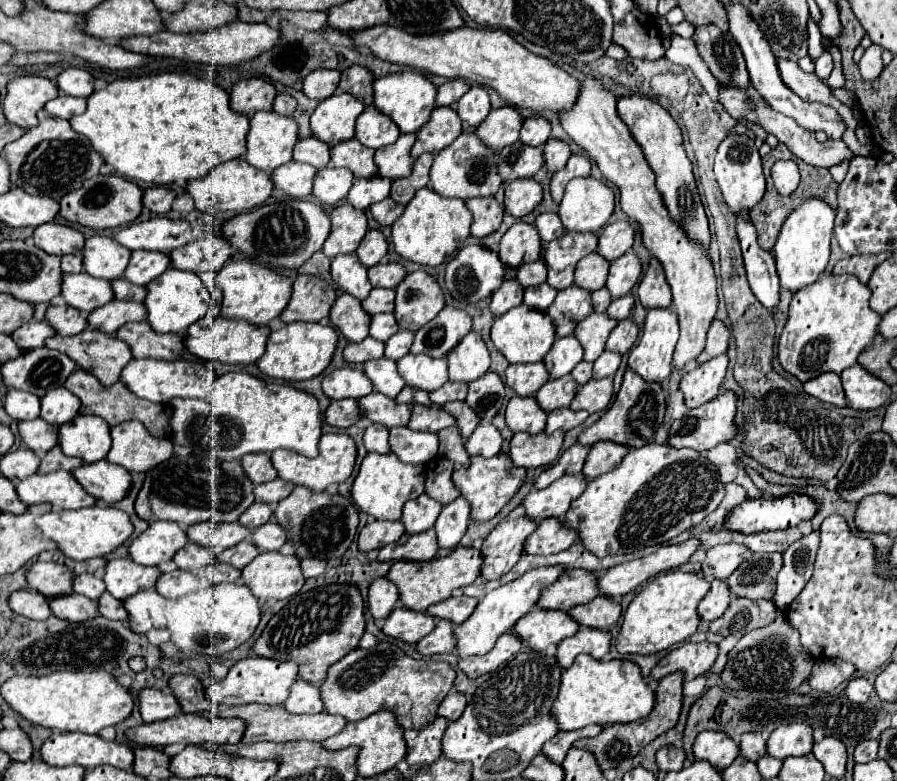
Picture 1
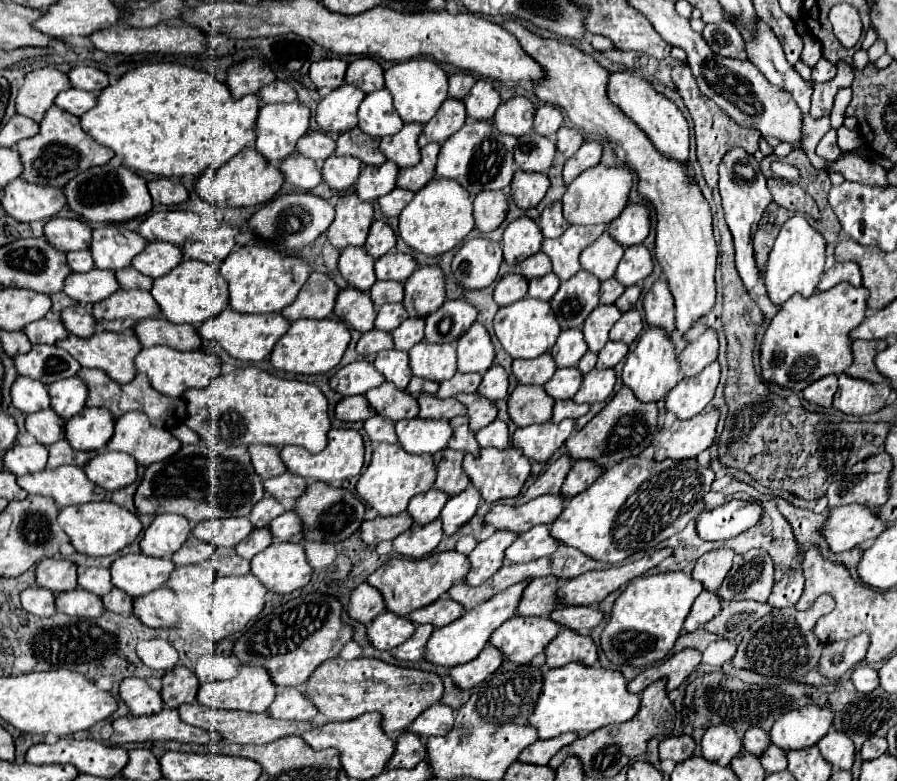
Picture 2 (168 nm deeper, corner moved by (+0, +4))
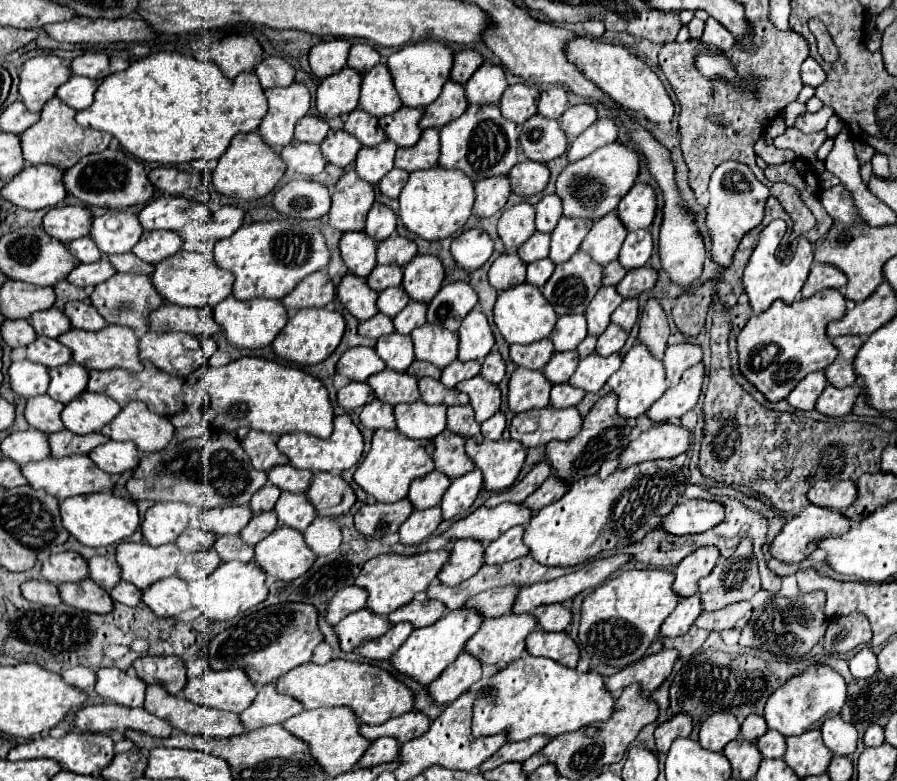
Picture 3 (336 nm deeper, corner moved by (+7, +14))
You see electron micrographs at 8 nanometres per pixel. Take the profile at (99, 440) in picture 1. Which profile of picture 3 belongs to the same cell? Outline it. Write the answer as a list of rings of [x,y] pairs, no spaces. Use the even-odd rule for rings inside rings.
[[[85,390],[63,408],[63,424],[75,434],[99,432],[119,412],[121,406],[113,398]]]

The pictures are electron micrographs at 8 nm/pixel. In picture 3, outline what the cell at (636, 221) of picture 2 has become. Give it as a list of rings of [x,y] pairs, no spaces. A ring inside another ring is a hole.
[[[637,182],[629,194],[619,202],[619,218],[623,220],[627,230],[639,230],[639,228],[649,228],[655,212],[657,212],[657,198],[655,190],[647,184]]]

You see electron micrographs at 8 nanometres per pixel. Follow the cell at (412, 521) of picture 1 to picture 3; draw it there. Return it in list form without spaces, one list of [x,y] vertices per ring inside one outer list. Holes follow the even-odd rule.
[[[433,470],[427,476],[421,476],[411,482],[407,498],[411,500],[411,504],[417,510],[427,510],[427,508],[437,506],[441,502],[449,484],[451,484],[451,480],[443,472]]]

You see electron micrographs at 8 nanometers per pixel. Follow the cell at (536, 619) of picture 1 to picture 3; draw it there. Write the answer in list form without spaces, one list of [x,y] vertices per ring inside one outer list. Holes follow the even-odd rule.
[[[503,614],[501,618],[483,620],[477,634],[467,640],[467,654],[481,660],[481,664],[513,662],[525,650],[525,638],[537,630],[531,614]]]

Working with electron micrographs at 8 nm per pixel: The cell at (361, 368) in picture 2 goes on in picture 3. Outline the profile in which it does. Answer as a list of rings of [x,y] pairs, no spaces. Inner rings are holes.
[[[369,346],[349,348],[337,364],[339,374],[347,376],[349,380],[357,380],[357,382],[365,382],[369,376],[373,376],[381,370],[385,370],[385,364],[377,356],[377,352]]]

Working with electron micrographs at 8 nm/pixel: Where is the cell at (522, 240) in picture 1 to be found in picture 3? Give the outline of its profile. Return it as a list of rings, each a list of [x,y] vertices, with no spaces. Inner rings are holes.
[[[527,202],[507,208],[499,218],[497,230],[505,248],[521,246],[535,232],[535,208]]]

